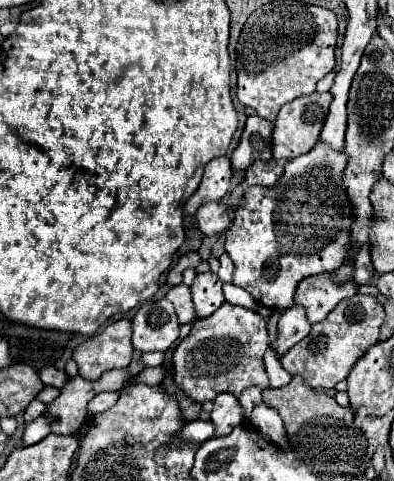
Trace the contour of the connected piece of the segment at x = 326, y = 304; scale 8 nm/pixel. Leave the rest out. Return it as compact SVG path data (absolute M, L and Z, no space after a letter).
M322 272L318 276L308 276L306 280L302 280L302 284L298 284L294 302L302 304L306 308L306 316L310 324L316 324L318 320L324 320L328 312L342 298L350 298L356 292L358 292L358 284L354 280L346 280L344 284L338 284L332 272Z

